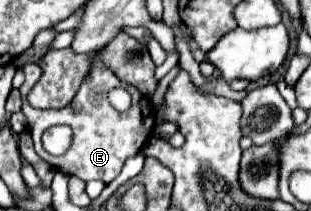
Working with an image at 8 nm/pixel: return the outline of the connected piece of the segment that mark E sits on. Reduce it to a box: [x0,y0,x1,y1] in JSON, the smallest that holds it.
[21,60,155,184]

